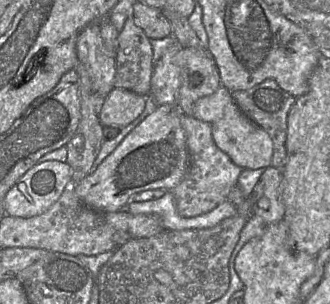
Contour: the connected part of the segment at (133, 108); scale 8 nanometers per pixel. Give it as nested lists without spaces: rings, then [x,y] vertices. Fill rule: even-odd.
[[[124,88],[112,89],[104,99],[99,119],[103,126],[123,128],[144,110],[146,96]]]

